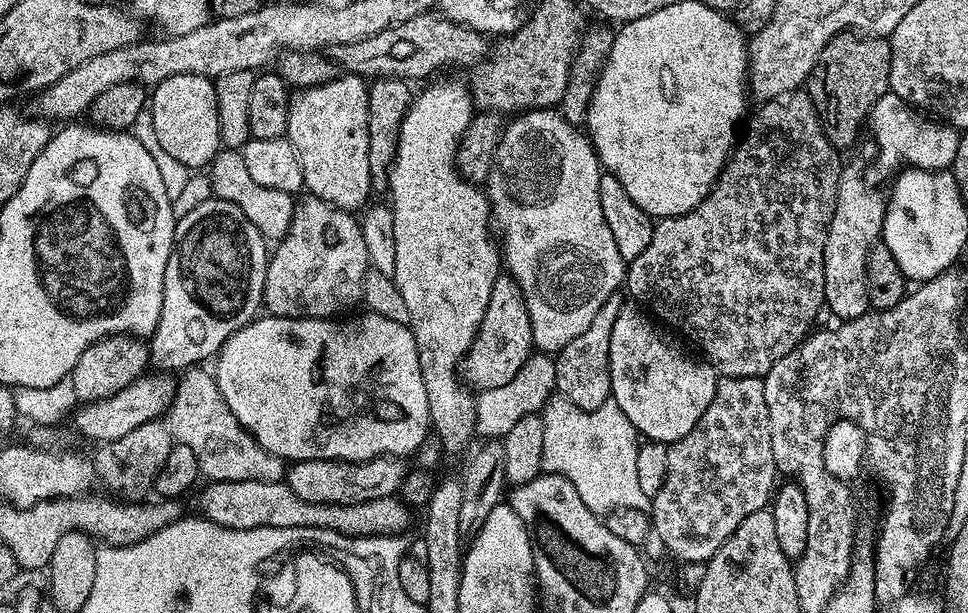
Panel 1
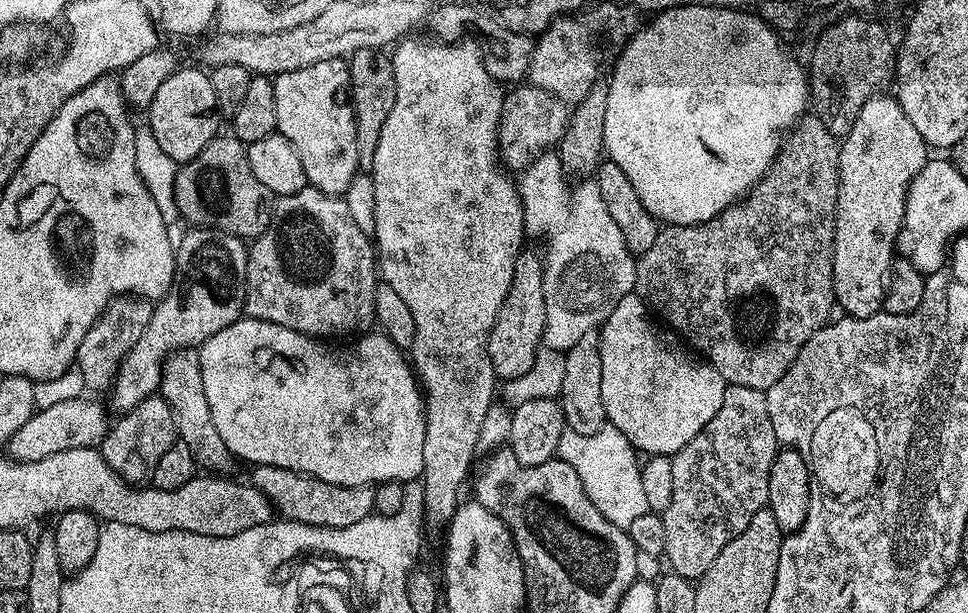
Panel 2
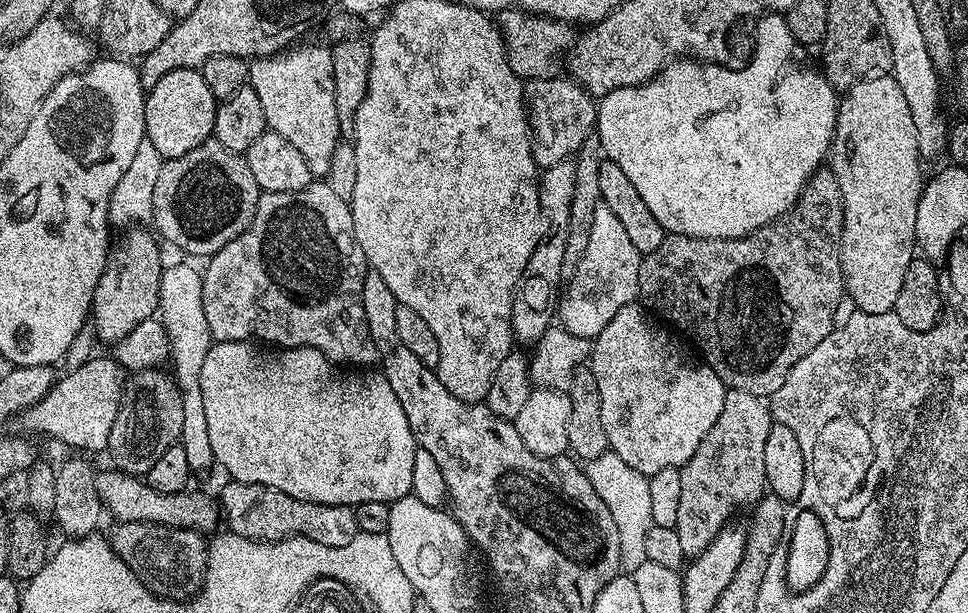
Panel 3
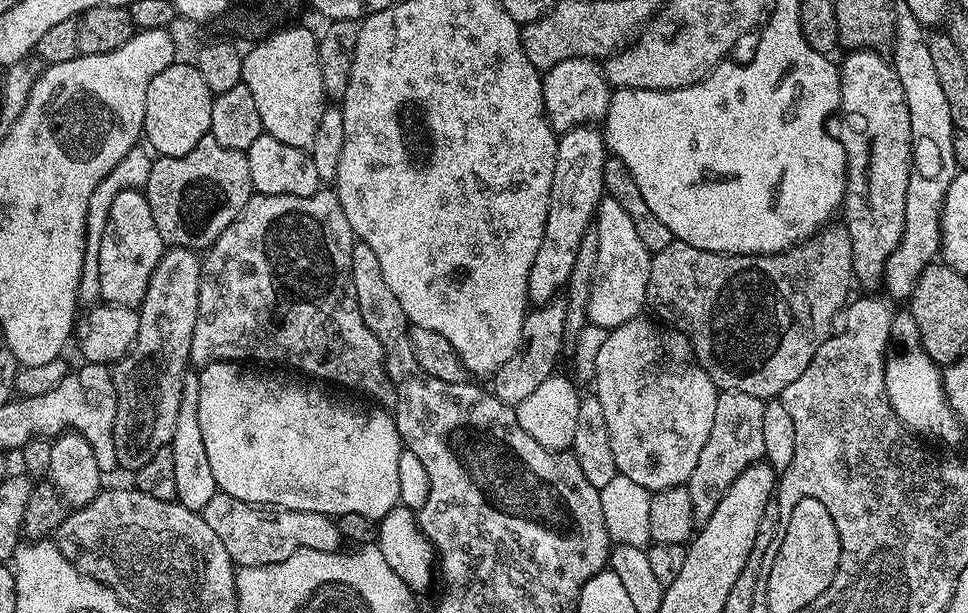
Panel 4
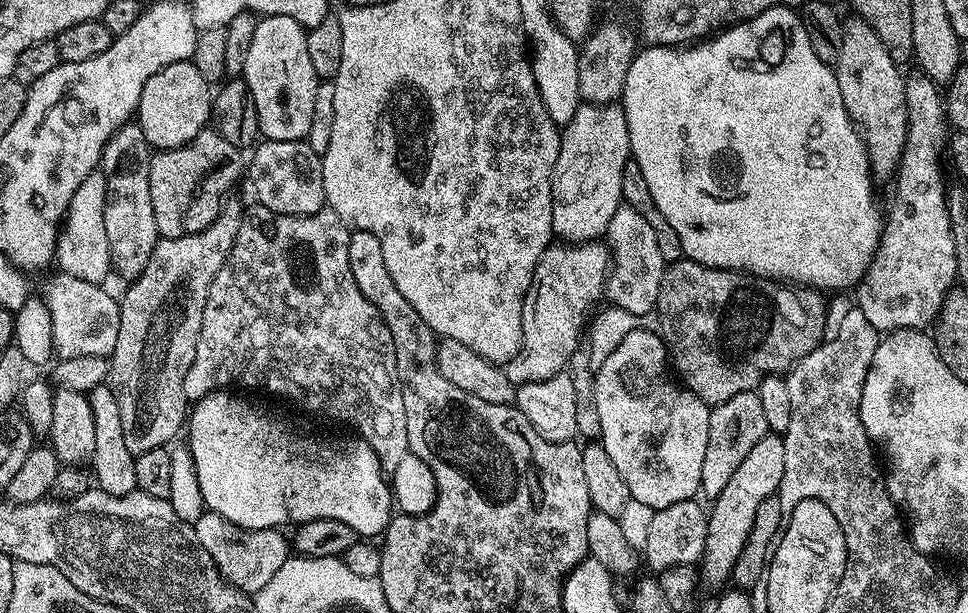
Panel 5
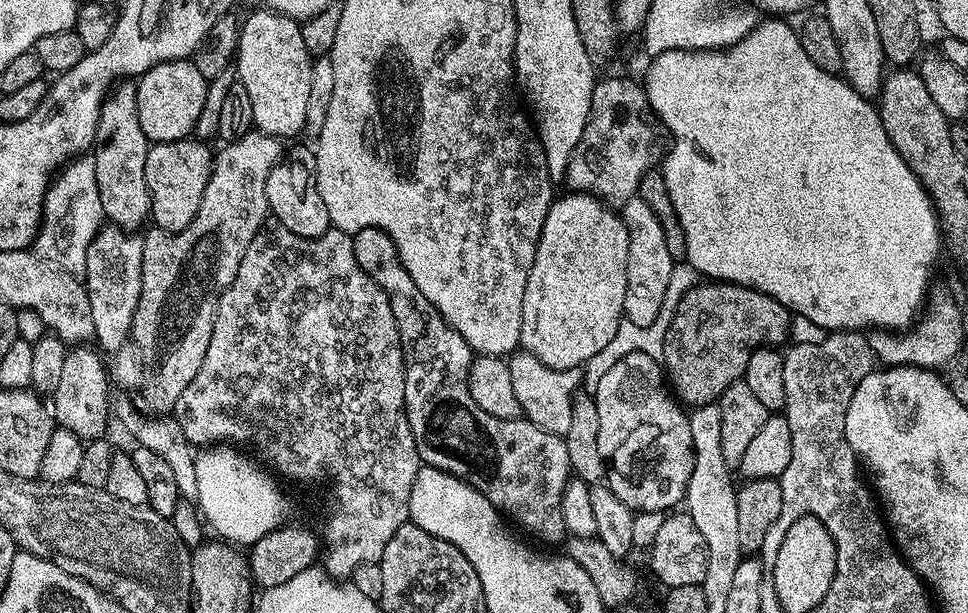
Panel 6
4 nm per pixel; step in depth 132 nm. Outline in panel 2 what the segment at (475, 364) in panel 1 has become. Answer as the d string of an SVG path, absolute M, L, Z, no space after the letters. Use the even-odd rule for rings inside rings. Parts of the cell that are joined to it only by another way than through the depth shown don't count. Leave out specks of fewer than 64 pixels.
M522 250L518 254L518 262L514 262L514 278L510 282L510 290L506 294L506 302L502 302L502 310L498 310L498 318L490 330L488 339L488 356L497 379L507 382L526 374L534 362L534 354L543 343L546 326L546 297L542 294L542 278L544 277L544 261L541 253Z

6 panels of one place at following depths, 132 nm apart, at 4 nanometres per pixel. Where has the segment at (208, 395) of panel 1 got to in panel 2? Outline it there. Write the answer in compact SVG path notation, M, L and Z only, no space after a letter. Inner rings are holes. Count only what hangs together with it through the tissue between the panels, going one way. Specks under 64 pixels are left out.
M173 350L164 357L164 366L160 369L159 395L170 406L174 414L174 422L178 439L190 446L190 454L194 454L197 465L212 474L228 474L234 465L231 450L222 442L222 434L218 434L218 426L214 426L214 418L210 418L210 402L206 402L206 394L200 385L200 358L192 350Z

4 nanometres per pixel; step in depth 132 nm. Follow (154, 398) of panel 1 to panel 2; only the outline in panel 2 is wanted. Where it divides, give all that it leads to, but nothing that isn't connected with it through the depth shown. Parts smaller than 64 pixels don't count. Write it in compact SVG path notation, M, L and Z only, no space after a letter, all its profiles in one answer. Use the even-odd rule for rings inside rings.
M87 398L57 402L35 412L23 426L18 426L14 438L10 438L6 449L7 455L22 462L36 462L50 458L50 454L62 454L62 450L96 448L108 433L110 419L100 404Z

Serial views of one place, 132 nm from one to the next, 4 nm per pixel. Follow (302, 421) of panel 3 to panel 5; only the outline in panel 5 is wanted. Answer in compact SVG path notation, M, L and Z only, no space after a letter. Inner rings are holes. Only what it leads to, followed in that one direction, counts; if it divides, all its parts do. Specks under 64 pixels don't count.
M221 390L211 392L209 396L204 396L201 400L195 401L190 415L186 420L186 436L188 441L186 447L194 458L194 468L198 470L198 484L202 486L202 498L204 507L209 512L222 514L230 522L234 522L240 528L250 530L262 530L263 528L280 528L284 524L299 526L310 522L312 519L338 519L346 523L356 532L360 538L376 538L388 527L388 521L394 515L394 501L389 481L386 473L380 466L380 459L374 454L374 450L366 441L348 434L348 437L340 436L337 440L323 440L320 436L307 436L304 432L295 432L284 420L279 420L276 416L271 416L264 408L259 408L256 404L251 404L248 400L243 400L240 396L235 396L235 391Z

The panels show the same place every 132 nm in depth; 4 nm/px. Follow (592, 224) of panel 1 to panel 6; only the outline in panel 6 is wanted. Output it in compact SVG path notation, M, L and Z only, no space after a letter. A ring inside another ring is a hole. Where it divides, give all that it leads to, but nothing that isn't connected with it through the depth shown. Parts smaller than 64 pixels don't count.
M639 194L630 197L622 205L624 225L630 234L630 258L626 262L626 302L624 319L634 322L634 326L650 326L665 311L664 303L672 288L670 270L674 262L670 258L670 249L666 247L666 238L662 235L662 226L650 206L642 202Z

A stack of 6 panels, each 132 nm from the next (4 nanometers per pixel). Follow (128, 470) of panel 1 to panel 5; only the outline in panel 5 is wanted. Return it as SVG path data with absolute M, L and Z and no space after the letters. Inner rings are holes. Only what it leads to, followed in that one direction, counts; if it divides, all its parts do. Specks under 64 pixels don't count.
M229 199L206 230L173 240L157 239L146 270L119 297L118 342L110 357L110 387L118 398L122 434L132 456L171 445L185 427L190 401L184 393L184 379L198 350L202 310L210 282L234 246L241 219L239 202Z

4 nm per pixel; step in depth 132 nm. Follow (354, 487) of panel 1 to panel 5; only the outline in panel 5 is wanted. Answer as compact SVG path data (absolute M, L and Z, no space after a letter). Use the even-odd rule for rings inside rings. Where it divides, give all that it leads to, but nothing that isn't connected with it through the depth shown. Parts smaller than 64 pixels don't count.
M205 511L195 522L196 537L204 550L218 566L229 584L240 589L241 592L255 594L278 574L282 562L286 562L290 555L289 537L283 536L280 528L263 528L250 530L240 528L234 522L222 518L222 514Z

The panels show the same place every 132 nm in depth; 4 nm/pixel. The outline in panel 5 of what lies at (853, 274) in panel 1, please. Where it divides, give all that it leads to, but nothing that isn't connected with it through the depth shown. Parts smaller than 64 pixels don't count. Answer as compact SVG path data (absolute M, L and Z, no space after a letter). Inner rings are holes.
M862 19L844 20L842 54L834 66L838 90L842 90L844 105L852 123L856 125L868 151L868 165L872 168L873 181L891 181L900 166L904 143L908 133L908 107L906 106L905 77L890 58L882 38Z

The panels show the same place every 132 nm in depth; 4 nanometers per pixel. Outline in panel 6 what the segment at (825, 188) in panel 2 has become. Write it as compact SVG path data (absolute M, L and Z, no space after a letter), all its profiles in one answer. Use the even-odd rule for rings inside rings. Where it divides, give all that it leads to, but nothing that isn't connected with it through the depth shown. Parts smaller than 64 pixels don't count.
M700 282L679 298L680 305L677 306L676 312L671 313L672 321L664 339L662 368L671 391L685 405L717 403L720 395L734 381L743 377L746 362L750 360L750 354L755 348L780 346L788 336L788 319L790 319L788 309L781 306L772 296L762 294L753 288L743 288L737 284L723 282Z

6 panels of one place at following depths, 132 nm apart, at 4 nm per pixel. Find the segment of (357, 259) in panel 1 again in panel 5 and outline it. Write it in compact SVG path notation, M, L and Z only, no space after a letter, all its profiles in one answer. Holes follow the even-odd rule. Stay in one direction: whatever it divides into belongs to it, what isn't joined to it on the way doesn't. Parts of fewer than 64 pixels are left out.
M253 207L253 212L243 217L240 222L238 236L234 238L234 246L230 250L230 254L226 258L226 262L222 266L222 270L218 270L218 274L214 274L214 282L210 282L210 294L206 298L206 306L202 310L202 334L198 338L198 350L194 354L194 362L190 362L190 370L186 370L186 378L184 379L184 393L190 402L201 400L204 396L209 396L211 392L231 389L232 384L241 384L244 388L261 388L264 392L269 392L272 396L281 396L284 400L289 400L292 404L297 404L304 412L313 412L316 416L325 416L328 420L337 420L340 424L345 424L348 430L354 430L355 435L359 439L367 442L374 450L374 454L380 459L380 466L385 473L390 474L398 466L398 462L402 462L402 458L408 452L408 439L406 438L406 406L402 402L402 390L398 382L398 374L396 373L396 359L394 358L394 342L390 338L390 330L386 330L386 322L378 314L378 310L374 306L374 302L370 302L370 298L366 298L366 294L362 294L362 290L358 290L358 282L354 282L354 273L350 270L350 229L343 220L338 218L338 214L331 208L325 207L320 212L315 212L309 216L287 216L286 214L278 214L271 212L265 208Z

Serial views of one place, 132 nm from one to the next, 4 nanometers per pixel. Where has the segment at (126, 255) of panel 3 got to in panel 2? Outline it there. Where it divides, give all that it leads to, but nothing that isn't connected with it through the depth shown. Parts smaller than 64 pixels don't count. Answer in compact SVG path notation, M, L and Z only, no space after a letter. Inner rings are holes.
M131 294L118 296L104 307L104 313L86 330L86 338L82 338L82 346L78 346L75 365L80 368L85 385L89 389L111 389L116 371L122 362L134 350L138 338L146 330L152 317L153 301L143 299Z

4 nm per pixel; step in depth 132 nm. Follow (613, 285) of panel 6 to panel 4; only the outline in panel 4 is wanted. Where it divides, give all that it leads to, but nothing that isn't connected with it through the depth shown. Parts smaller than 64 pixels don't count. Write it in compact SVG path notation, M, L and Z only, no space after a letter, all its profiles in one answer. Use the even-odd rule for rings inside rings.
M563 299L551 300L548 304L533 307L528 315L524 317L522 326L522 342L520 348L501 366L500 369L490 377L490 391L502 402L513 406L520 404L522 398L528 397L531 392L546 378L550 378L557 371L556 363L560 360L560 350L564 346L566 333L564 323L566 322L566 306Z

